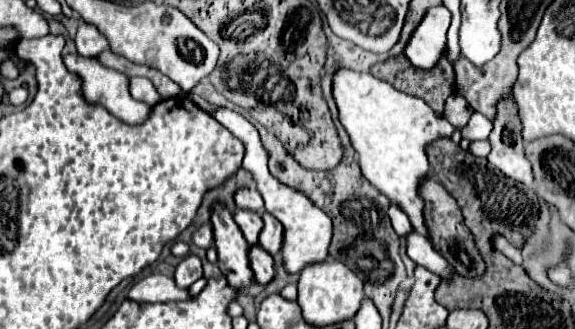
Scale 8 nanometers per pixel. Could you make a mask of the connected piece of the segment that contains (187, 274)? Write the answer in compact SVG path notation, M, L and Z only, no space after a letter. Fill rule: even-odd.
M189 255L187 259L183 259L177 269L175 269L175 283L181 289L189 289L197 279L203 277L203 269L201 269L201 259L195 255Z

